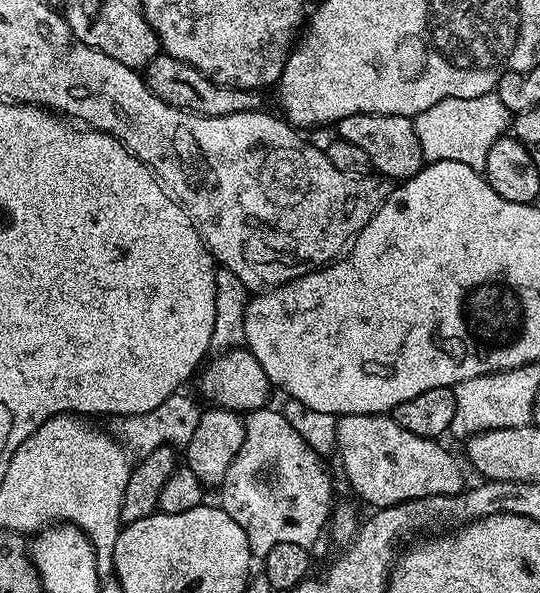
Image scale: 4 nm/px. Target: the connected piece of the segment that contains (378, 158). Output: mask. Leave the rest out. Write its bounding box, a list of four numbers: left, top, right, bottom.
[334,114,426,182]

